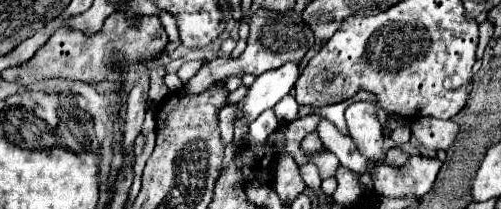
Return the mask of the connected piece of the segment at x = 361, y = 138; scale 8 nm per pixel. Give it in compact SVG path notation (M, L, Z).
M356 101L346 109L346 123L350 137L356 141L360 153L368 157L372 163L382 161L384 149L382 149L382 125L376 117L376 109L372 103Z

